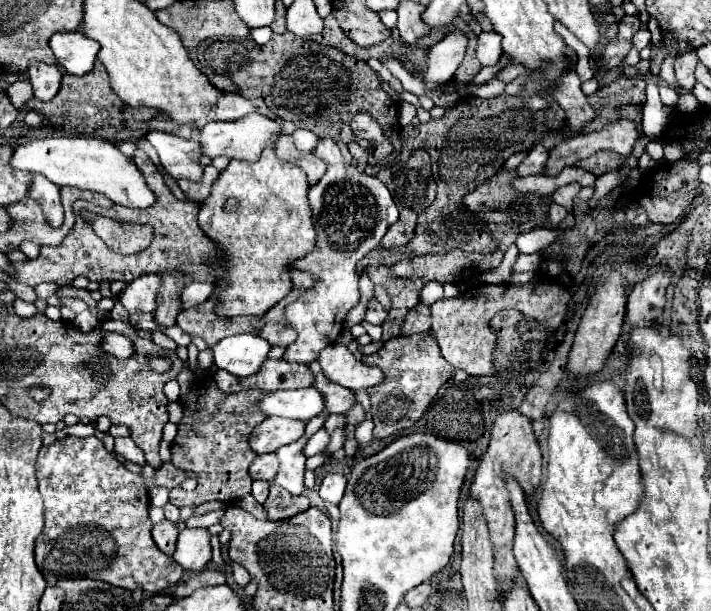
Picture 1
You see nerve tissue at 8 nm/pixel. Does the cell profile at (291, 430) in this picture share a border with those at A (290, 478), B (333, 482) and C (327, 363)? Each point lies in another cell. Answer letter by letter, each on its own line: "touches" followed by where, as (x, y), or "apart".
A: touches (288, 443)
B: apart
C: apart

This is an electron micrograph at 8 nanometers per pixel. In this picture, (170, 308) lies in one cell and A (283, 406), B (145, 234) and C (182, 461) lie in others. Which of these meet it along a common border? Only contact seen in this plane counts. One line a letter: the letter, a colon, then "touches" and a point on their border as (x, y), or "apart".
A: apart
B: apart
C: apart

